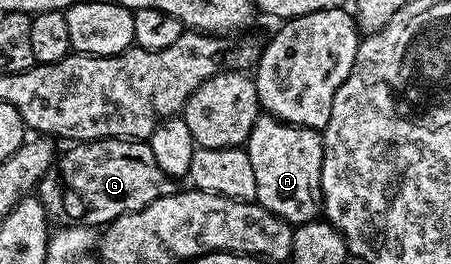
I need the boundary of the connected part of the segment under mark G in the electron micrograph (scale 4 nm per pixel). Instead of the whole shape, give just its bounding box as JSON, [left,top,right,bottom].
[37,138,169,228]

